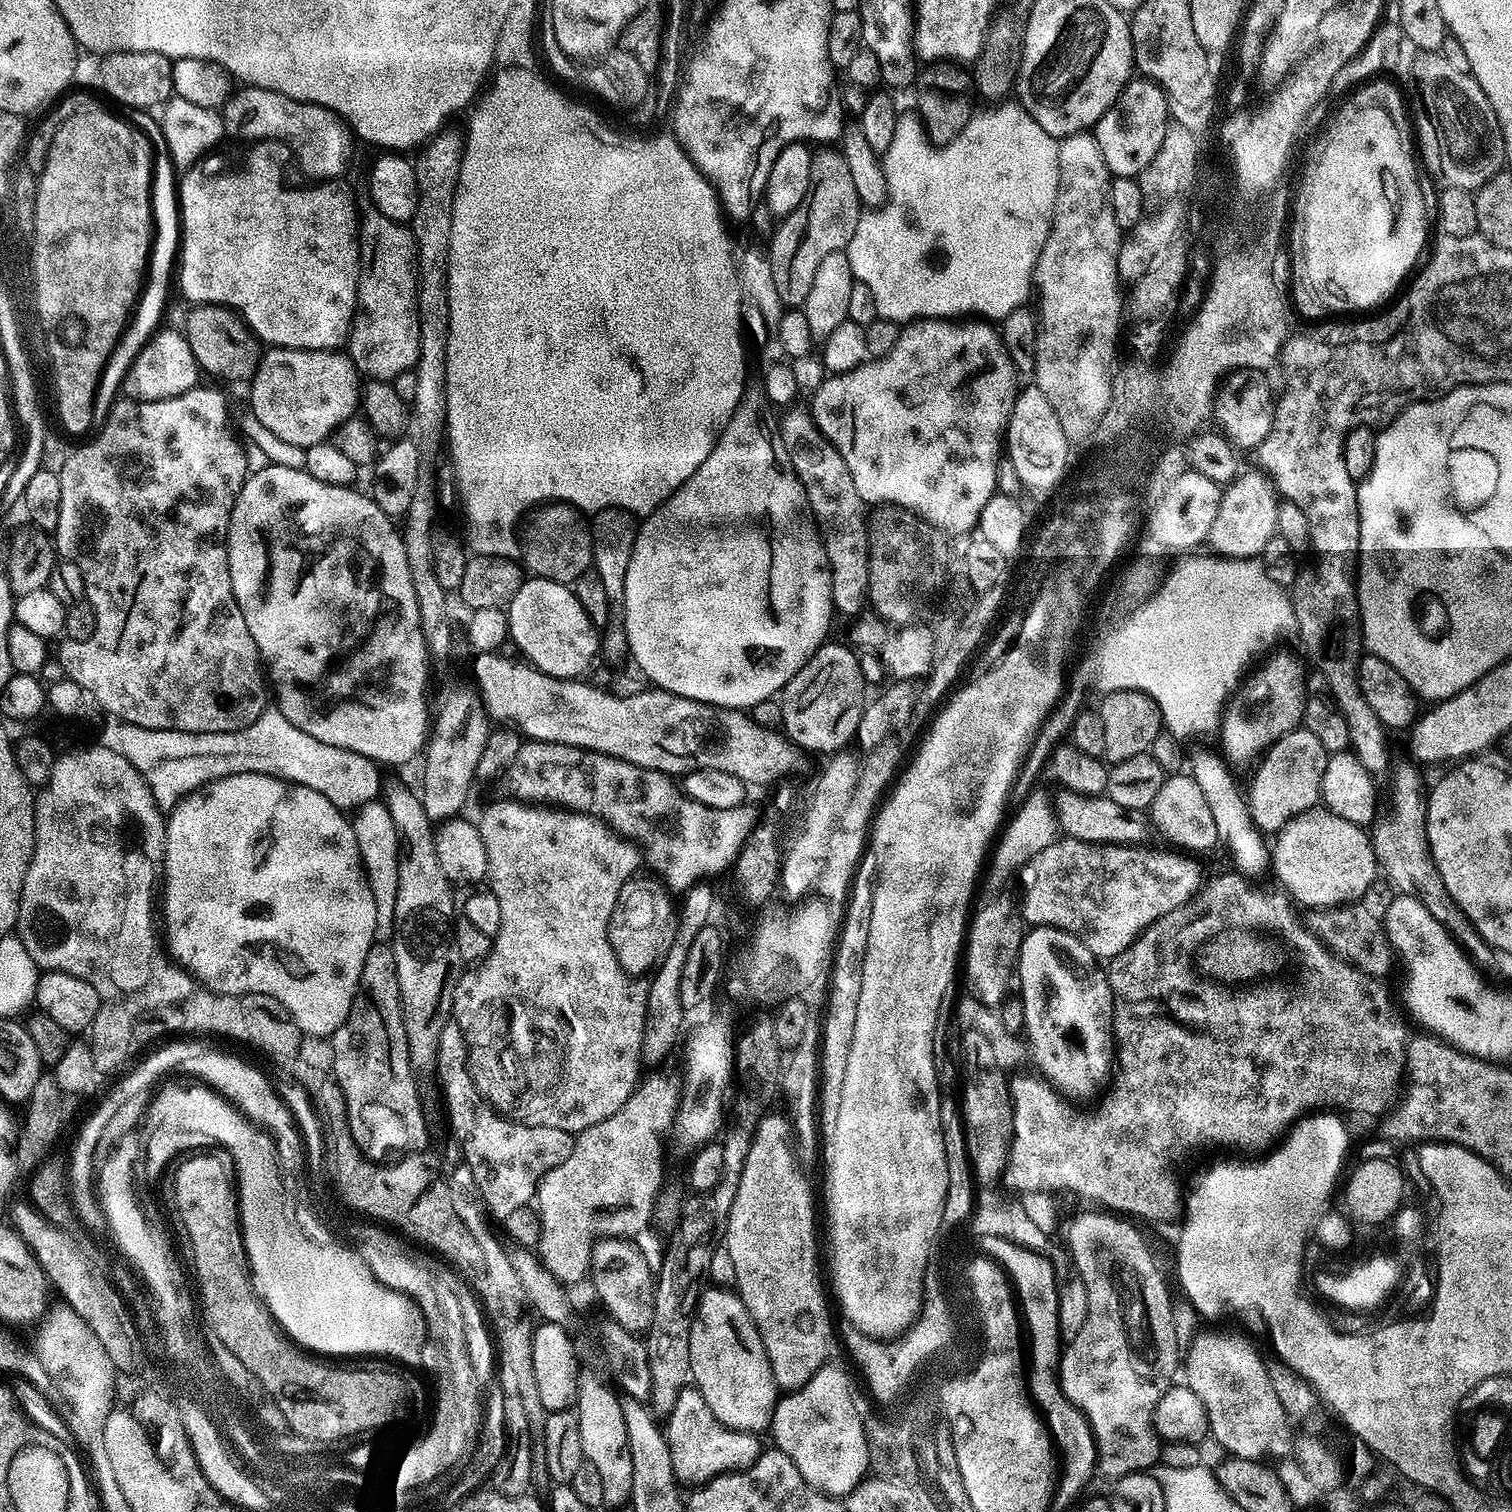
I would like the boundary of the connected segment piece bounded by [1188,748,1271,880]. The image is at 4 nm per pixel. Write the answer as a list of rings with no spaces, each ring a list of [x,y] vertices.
[[[1206,748],[1191,751],[1188,764],[1190,774],[1201,787],[1206,802],[1209,803],[1210,814],[1213,815],[1214,824],[1217,827],[1217,841],[1228,850],[1234,860],[1235,871],[1247,880],[1255,880],[1271,869],[1271,847],[1265,835],[1260,832],[1252,820],[1251,809],[1248,807],[1247,799],[1239,790],[1230,771],[1227,761]]]

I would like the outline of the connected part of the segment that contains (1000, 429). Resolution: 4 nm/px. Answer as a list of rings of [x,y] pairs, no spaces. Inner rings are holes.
[[[941,318],[938,320],[914,320],[905,323],[900,329],[900,337],[898,342],[894,342],[894,350],[890,350],[885,354],[885,356],[878,356],[875,358],[869,358],[864,361],[863,364],[859,364],[854,370],[849,372],[838,372],[829,375],[823,382],[822,386],[818,386],[818,390],[810,397],[810,411],[814,422],[816,423],[816,428],[822,430],[822,434],[828,441],[835,446],[838,450],[838,454],[842,454],[842,458],[846,462],[846,466],[850,466],[850,478],[854,478],[854,490],[858,490],[858,494],[863,498],[865,505],[868,506],[895,506],[901,510],[909,510],[912,508],[911,515],[913,517],[921,516],[926,523],[932,528],[937,528],[940,532],[949,532],[952,536],[960,536],[963,532],[968,532],[977,527],[980,523],[980,515],[982,514],[982,506],[986,506],[986,502],[990,502],[992,496],[997,495],[998,488],[996,488],[996,479],[1000,476],[1000,456],[1002,460],[1002,449],[1006,444],[1006,433],[1008,430],[1008,423],[1012,417],[1012,411],[1014,410],[1014,402],[1016,401],[1016,394],[1018,391],[1018,383],[1016,384],[1016,379],[1018,379],[1018,373],[1014,362],[1010,358],[1010,354],[1006,350],[1004,345],[1004,339],[1000,336],[999,331],[991,323],[985,322],[980,318]]]

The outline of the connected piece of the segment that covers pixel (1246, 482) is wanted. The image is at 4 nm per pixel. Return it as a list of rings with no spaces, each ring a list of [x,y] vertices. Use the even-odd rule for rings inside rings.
[[[1241,471],[1231,484],[1221,491],[1218,518],[1210,526],[1207,547],[1217,557],[1230,560],[1250,560],[1259,557],[1266,550],[1266,544],[1277,535],[1278,493],[1273,481],[1261,471]]]

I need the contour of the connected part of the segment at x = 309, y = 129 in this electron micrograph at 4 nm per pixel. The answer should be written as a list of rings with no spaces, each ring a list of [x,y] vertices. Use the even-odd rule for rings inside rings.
[[[240,86],[233,91],[222,109],[224,130],[229,137],[237,136],[240,140],[252,140],[248,142],[272,142],[268,140],[281,140],[292,147],[294,155],[300,159],[300,168],[308,176],[316,176],[317,181],[327,182],[343,177],[343,172],[348,168],[348,159],[352,156],[352,144],[354,145],[354,133],[345,124],[344,119],[329,108],[323,108],[317,104],[303,104],[294,98],[286,98],[286,94],[278,94],[274,90],[262,90],[251,86]]]

